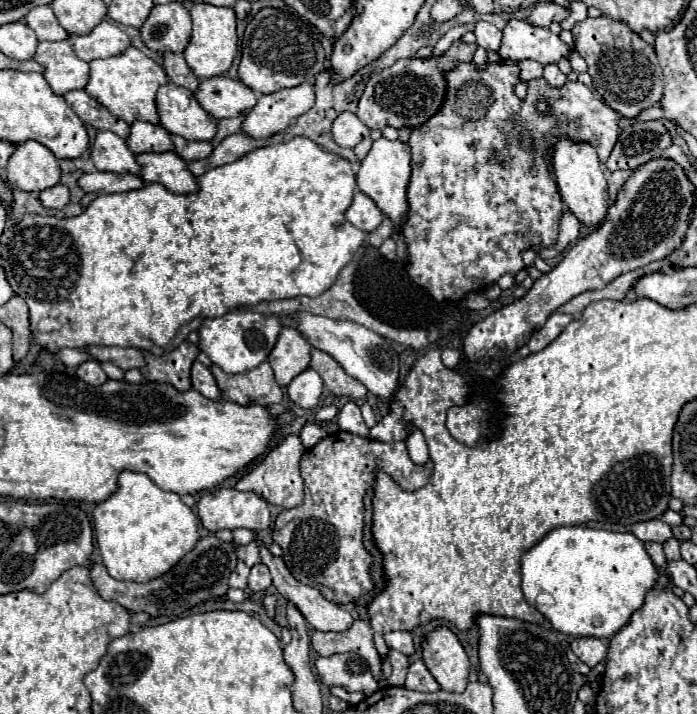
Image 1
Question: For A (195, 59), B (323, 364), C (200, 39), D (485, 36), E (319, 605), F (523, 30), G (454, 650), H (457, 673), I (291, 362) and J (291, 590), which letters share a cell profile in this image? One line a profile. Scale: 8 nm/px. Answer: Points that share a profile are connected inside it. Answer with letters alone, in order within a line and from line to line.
A C
B
D
E J
F
G H
I

